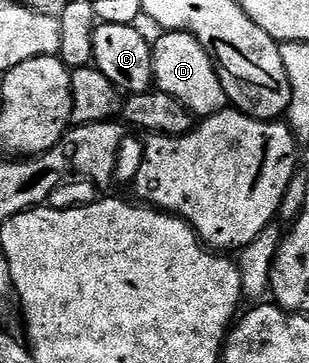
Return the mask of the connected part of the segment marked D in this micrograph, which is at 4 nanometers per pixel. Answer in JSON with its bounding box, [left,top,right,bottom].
[152,31,230,118]

